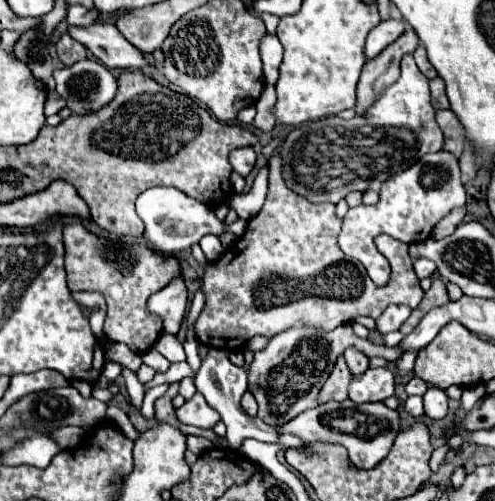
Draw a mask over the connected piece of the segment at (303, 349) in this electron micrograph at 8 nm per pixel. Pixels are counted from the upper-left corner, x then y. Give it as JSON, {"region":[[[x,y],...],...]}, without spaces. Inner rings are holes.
{"region":[[[340,325],[332,331],[320,331],[312,327],[286,329],[274,335],[262,351],[256,351],[254,361],[248,367],[248,391],[258,401],[258,417],[272,427],[280,427],[298,413],[316,407],[320,387],[330,375],[338,355],[342,355],[348,345],[356,345],[368,357],[384,357],[386,361],[396,361],[404,353],[400,347],[374,345],[368,339],[356,337],[350,325]]]}

